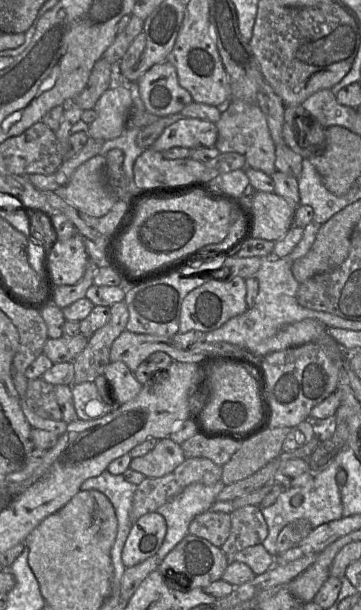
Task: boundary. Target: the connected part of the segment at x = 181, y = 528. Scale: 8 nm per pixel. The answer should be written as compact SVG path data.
M221 480L213 485L193 483L157 509L156 512L164 517L167 524L164 541L157 552L160 561L189 534L191 521L197 515L210 510L223 488Z

